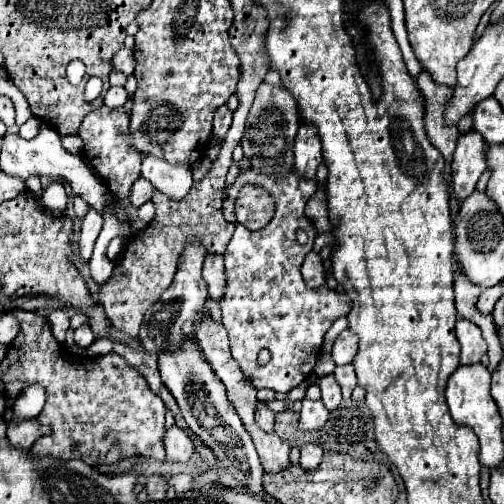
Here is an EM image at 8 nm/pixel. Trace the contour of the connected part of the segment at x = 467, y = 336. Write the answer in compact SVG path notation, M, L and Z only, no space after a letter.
M459 319L455 325L455 333L461 343L461 365L479 363L487 353L487 343L483 341L479 327L467 319Z

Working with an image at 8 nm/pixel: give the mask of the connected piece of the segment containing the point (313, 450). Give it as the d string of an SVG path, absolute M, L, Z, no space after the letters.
M305 443L301 447L301 467L311 471L321 463L323 457L323 447L319 443Z

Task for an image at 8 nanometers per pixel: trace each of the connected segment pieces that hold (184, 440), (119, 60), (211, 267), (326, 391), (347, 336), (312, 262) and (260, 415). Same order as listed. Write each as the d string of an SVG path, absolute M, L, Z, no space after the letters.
M177 425L165 429L163 443L165 443L167 457L173 459L173 461L189 461L189 457L193 455L191 439L183 431L179 431Z
M121 49L115 57L113 57L113 70L119 70L126 76L133 74L135 69L134 52L131 49Z
M211 253L205 257L203 265L203 279L209 287L209 295L213 301L221 301L225 293L225 269L223 269L223 255L211 257Z
M333 373L321 377L319 379L319 387L321 387L321 401L325 403L325 407L329 411L337 409L337 405L341 403L341 389L339 389L339 383L335 381Z
M345 329L337 337L337 341L333 345L333 351L331 351L331 355L333 355L333 359L335 359L337 365L345 365L345 363L351 363L353 361L355 353L357 353L357 341L359 339L349 329Z
M311 251L305 257L305 263L301 267L303 279L307 281L309 287L321 287L325 283L325 269L323 269L323 259L317 251Z
M259 401L259 409L257 409L257 415L255 415L257 425L259 425L263 431L273 433L273 419L275 419L275 413L267 407L267 401Z

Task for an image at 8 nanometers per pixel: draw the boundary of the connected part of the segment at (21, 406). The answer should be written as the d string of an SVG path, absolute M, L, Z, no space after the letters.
M31 385L15 399L13 415L17 419L31 419L37 417L43 405L45 405L45 389L41 385Z

